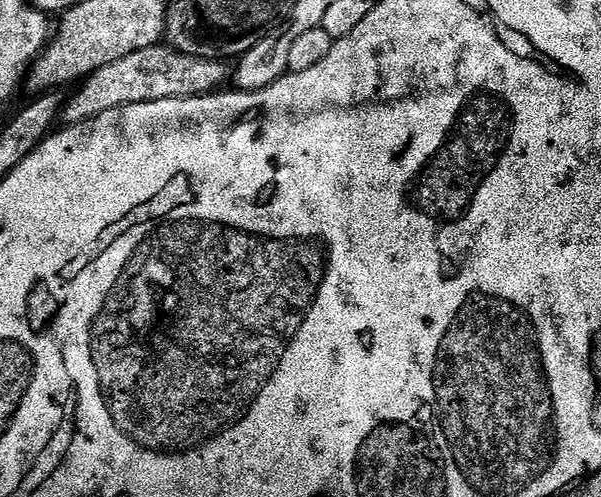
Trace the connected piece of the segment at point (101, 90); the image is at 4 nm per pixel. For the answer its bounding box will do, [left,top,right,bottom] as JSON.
[62,45,230,125]

